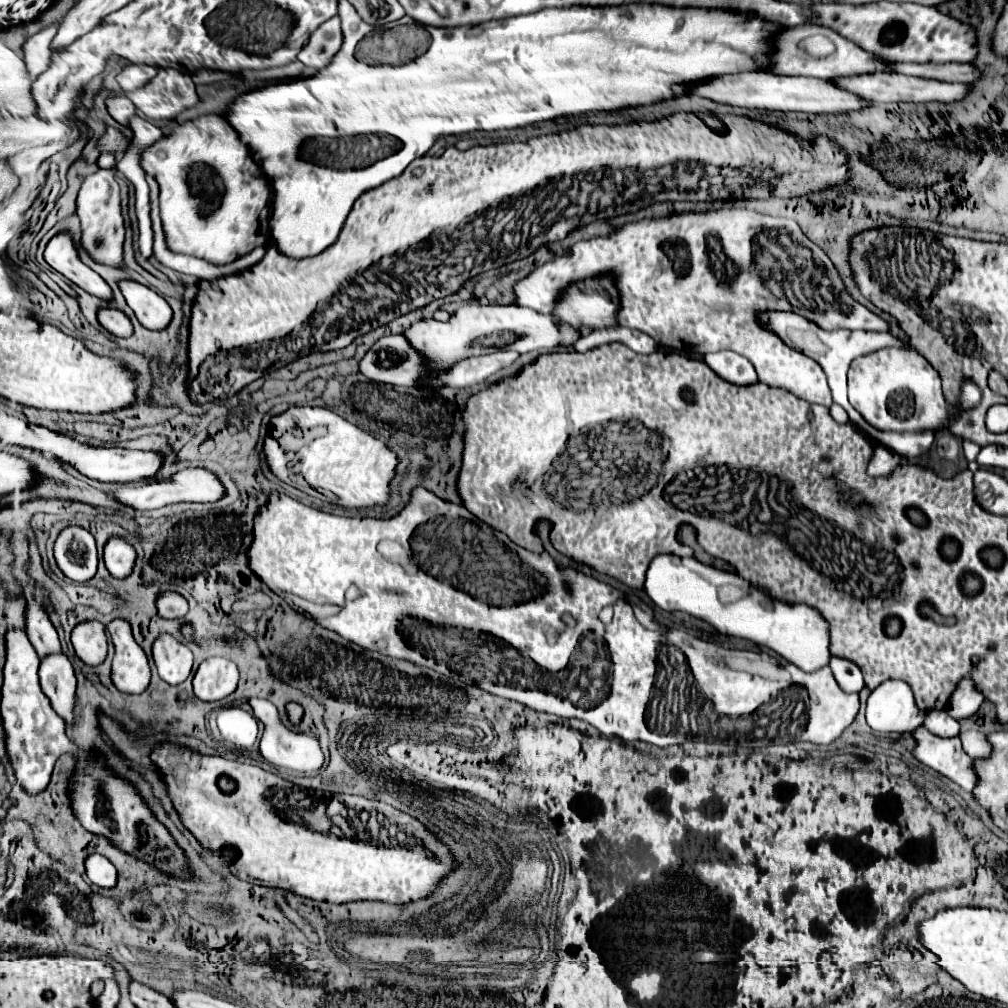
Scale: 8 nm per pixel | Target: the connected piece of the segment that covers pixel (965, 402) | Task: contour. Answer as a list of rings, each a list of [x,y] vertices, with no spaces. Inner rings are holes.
[[[972,381],[962,383],[956,409],[974,409],[980,403],[980,399],[982,399],[982,391],[978,391],[978,385],[974,385]]]

